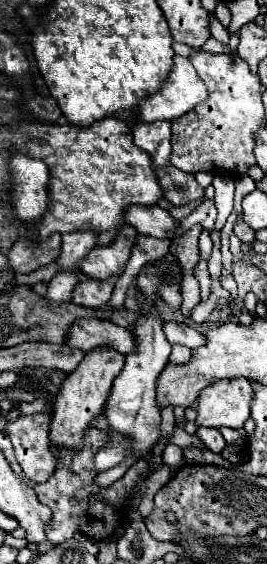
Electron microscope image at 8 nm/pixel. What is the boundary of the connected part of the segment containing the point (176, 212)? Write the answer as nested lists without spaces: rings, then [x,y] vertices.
[[[203,197],[183,206],[173,206],[171,209],[168,210],[168,212],[174,220],[180,221],[182,218],[188,216],[192,211],[194,211],[196,207],[204,201],[204,199],[205,198]]]

